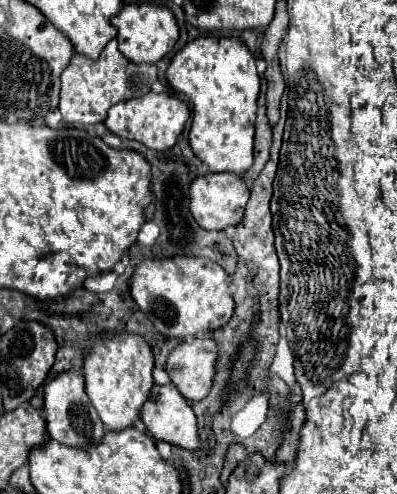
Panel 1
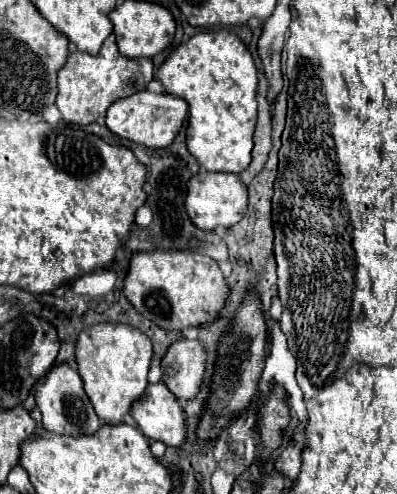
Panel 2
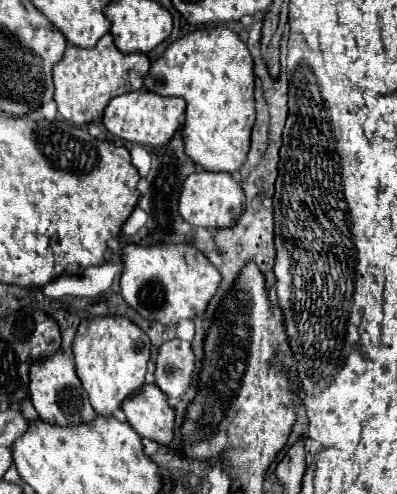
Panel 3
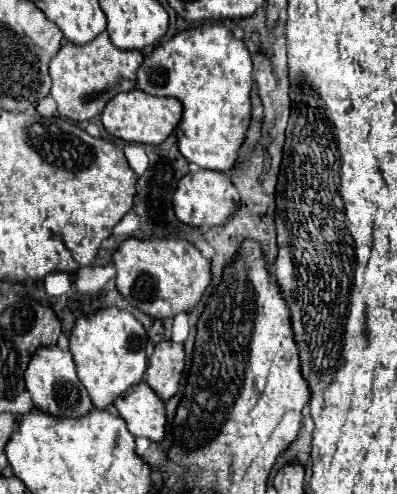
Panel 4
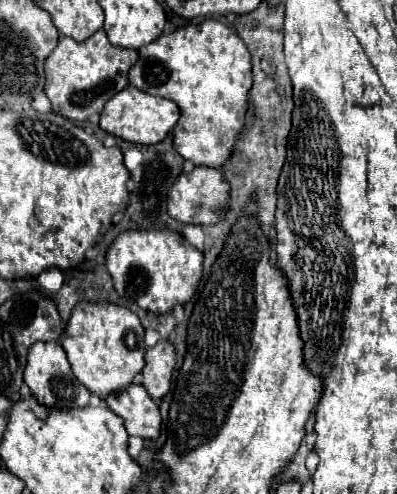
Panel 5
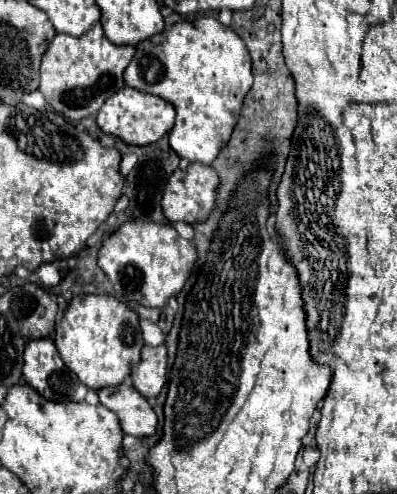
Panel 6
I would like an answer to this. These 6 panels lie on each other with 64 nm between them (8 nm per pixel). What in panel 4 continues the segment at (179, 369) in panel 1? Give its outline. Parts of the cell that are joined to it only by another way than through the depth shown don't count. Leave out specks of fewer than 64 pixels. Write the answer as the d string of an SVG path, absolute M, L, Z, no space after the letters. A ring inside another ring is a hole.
M170 340L158 342L150 356L150 364L146 370L146 382L166 402L176 394L182 370L184 370L182 344L176 344Z

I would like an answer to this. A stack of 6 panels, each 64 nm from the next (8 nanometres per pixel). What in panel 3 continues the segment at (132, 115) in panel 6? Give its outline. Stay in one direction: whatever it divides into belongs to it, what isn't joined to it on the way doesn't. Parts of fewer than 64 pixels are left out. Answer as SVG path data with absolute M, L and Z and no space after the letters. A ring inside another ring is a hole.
M136 90L136 92L128 92L112 98L104 110L102 122L108 132L112 132L122 140L160 146L160 144L166 144L172 138L172 134L180 128L184 110L186 110L186 104L182 98L168 98L146 90Z

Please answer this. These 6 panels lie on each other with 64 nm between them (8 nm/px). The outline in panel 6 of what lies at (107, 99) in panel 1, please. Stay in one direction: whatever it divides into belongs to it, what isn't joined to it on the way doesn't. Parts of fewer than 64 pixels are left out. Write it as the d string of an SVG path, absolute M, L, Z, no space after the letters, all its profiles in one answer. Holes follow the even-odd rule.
M94 24L82 36L56 34L48 44L42 66L40 66L40 86L38 90L44 94L48 106L68 120L82 120L98 112L112 92L124 88L124 68L130 64L134 56L134 46L116 46L106 36L100 24Z

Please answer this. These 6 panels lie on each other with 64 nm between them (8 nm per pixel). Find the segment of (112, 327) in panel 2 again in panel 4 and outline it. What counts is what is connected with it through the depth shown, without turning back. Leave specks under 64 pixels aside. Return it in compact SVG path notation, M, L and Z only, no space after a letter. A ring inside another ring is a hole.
M100 308L80 316L68 336L78 380L88 390L96 408L106 408L116 396L122 396L132 384L138 384L146 372L146 340L144 326L126 310Z

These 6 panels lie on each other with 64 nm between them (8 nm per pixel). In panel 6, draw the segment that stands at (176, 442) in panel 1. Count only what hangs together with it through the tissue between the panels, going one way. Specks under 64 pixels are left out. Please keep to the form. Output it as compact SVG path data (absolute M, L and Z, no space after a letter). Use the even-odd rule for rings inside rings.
M130 384L100 388L98 400L118 416L124 434L132 434L138 438L154 434L158 418L146 398L140 396Z

